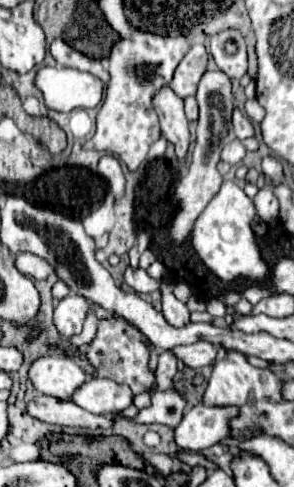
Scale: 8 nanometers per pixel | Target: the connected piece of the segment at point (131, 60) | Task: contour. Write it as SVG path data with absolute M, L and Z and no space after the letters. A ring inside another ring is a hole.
M131 28L129 38L117 40L109 54L111 80L107 84L105 102L97 112L97 132L85 142L85 148L107 150L125 162L129 170L135 170L147 156L151 140L155 142L161 136L153 98L163 86L169 86L177 64L189 48L185 36L159 36L139 28Z

